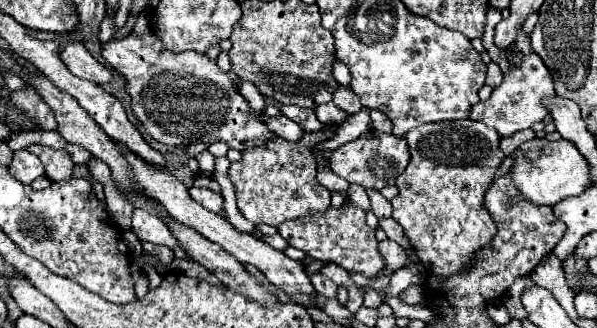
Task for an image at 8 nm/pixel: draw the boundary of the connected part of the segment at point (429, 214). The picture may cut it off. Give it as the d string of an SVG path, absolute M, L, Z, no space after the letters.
M454 120L454 122L422 124L422 126L418 126L418 128L410 130L404 138L408 140L412 160L410 160L406 172L404 172L402 176L398 176L398 180L396 180L396 186L398 186L400 192L398 192L398 198L392 200L392 206L394 206L392 218L404 228L406 238L412 240L412 246L414 246L418 258L422 260L422 266L424 266L430 274L434 274L434 276L438 276L438 278L448 278L448 276L454 276L454 274L458 274L458 272L466 272L466 270L472 266L472 262L476 260L476 252L480 252L480 250L494 238L494 234L496 234L496 224L494 224L490 212L488 212L486 206L484 206L484 194L486 194L486 188L490 188L490 184L494 182L494 176L496 176L496 172L498 172L498 168L500 168L500 164L502 164L502 160L504 160L504 154L502 154L502 150L500 150L500 136L498 136L498 132L494 132L492 128L488 128L488 126L482 124L482 122L476 122L476 120Z

